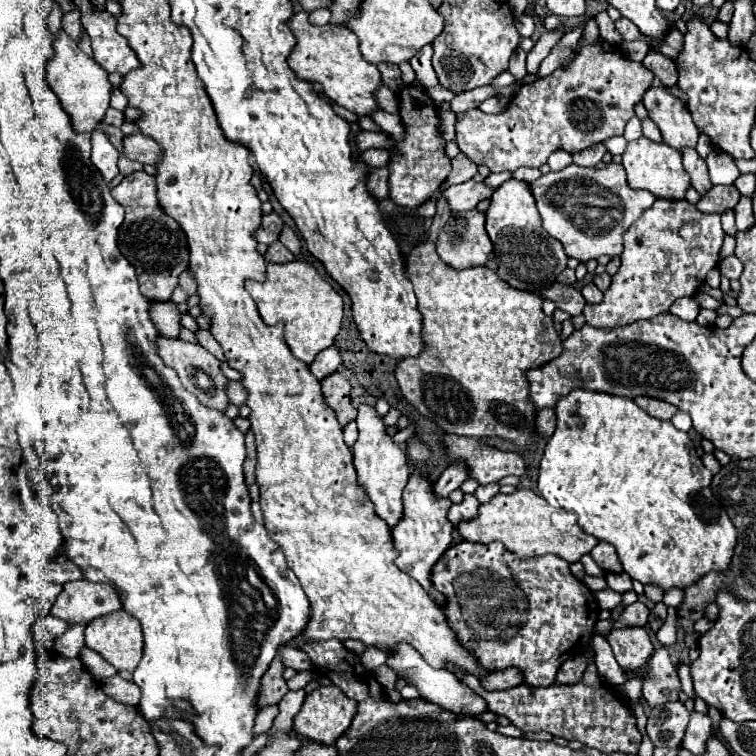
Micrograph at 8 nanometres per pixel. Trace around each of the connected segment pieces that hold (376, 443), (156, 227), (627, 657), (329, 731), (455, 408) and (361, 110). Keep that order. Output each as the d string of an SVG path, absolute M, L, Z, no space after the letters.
M362 404L358 408L356 424L360 436L352 452L354 452L354 468L358 472L358 484L364 488L368 500L374 504L376 516L380 516L388 524L388 530L392 530L402 520L402 490L410 476L404 452L386 434L386 426L372 406Z
M134 172L126 176L116 188L112 188L112 196L126 212L118 232L118 246L126 260L130 260L130 264L136 268L142 294L148 300L170 300L172 290L178 286L178 276L188 268L190 252L180 224L158 204L156 178L146 172Z
M644 628L612 630L608 636L608 644L612 646L614 658L624 672L636 672L638 668L644 668L654 652L654 646Z
M318 686L312 694L306 696L302 710L294 718L294 732L306 740L314 740L324 746L332 746L350 726L356 716L356 700L350 700L338 686Z
M434 238L416 246L408 258L408 278L414 284L418 310L424 318L426 352L418 358L402 360L396 366L396 380L404 398L426 418L436 422L444 432L476 438L502 438L518 446L518 452L536 452L536 408L530 400L526 372L540 368L562 354L562 340L542 312L542 298L532 292L514 290L486 266L454 270L436 254Z
M298 12L290 20L290 28L296 34L298 42L288 58L290 68L296 72L298 78L308 82L320 82L324 94L338 106L358 114L358 116L372 116L372 112L378 110L378 102L374 98L374 92L382 86L380 72L374 64L366 62L358 48L358 38L348 28L334 28L328 26L312 26L308 22L306 12Z

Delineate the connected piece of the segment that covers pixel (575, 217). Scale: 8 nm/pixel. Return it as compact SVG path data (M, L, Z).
M600 162L592 168L570 164L560 172L548 172L538 180L528 182L528 188L536 200L544 230L562 242L568 258L576 258L580 262L596 260L602 254L620 256L624 248L624 232L646 208L654 204L654 196L650 196L650 192L632 192L626 184L622 164L616 162Z

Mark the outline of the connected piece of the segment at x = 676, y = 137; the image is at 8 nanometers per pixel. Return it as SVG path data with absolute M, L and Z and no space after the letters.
M650 88L642 102L648 110L648 118L660 128L662 138L670 148L696 148L698 128L682 100L672 96L666 88Z

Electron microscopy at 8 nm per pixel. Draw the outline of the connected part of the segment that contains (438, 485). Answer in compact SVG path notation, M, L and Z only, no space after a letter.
M450 464L444 472L442 472L442 476L434 482L434 486L432 486L432 492L436 494L436 496L442 496L442 498L446 498L452 490L456 490L456 488L460 488L460 484L464 482L468 478L468 470L464 468L464 464Z

